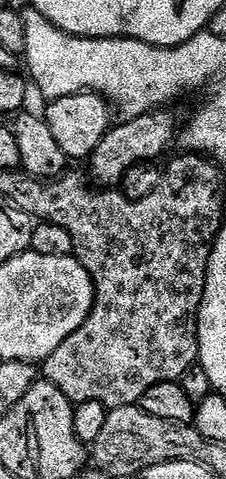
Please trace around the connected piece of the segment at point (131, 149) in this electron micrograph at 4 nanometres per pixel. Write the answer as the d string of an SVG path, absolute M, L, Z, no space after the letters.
M150 110L138 118L124 120L109 128L102 142L98 142L98 146L92 151L91 179L100 186L118 186L126 170L139 164L159 161L159 156L171 146L172 140L174 144L178 136L178 124L176 128L176 120L170 113L168 110Z

